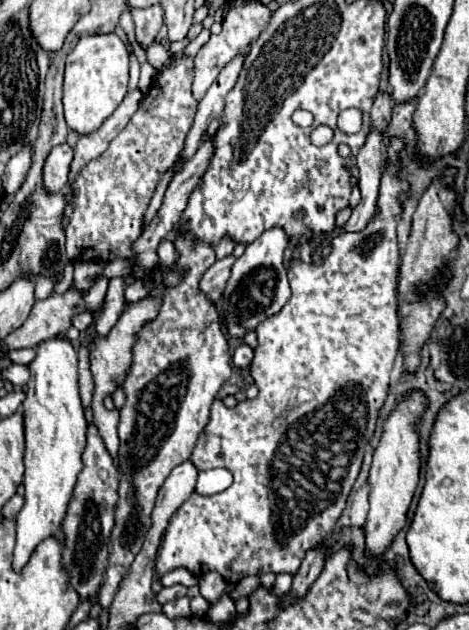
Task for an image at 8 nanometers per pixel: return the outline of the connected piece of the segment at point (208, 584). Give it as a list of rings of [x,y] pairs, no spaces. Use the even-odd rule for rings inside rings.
[[[211,571],[211,573],[207,573],[207,575],[203,575],[203,577],[199,579],[199,587],[201,587],[201,595],[203,595],[209,603],[217,603],[217,601],[221,599],[221,595],[225,593],[227,583],[225,583],[225,579],[223,579],[219,573]]]

